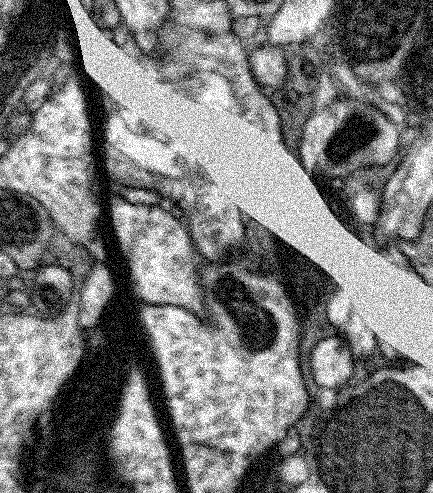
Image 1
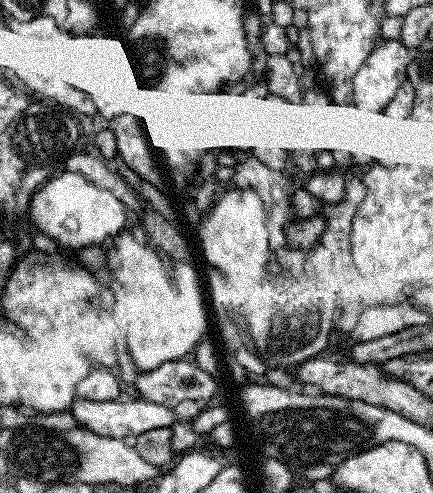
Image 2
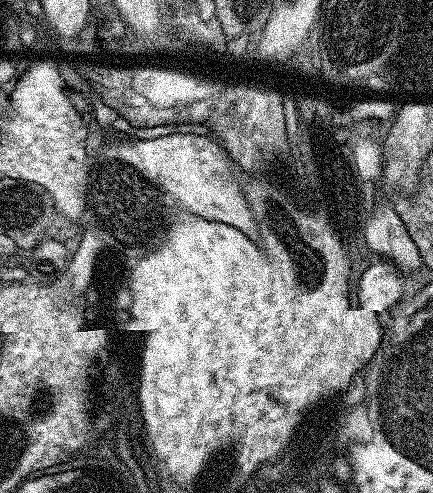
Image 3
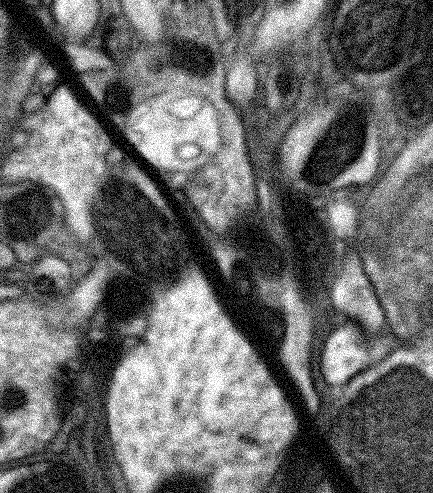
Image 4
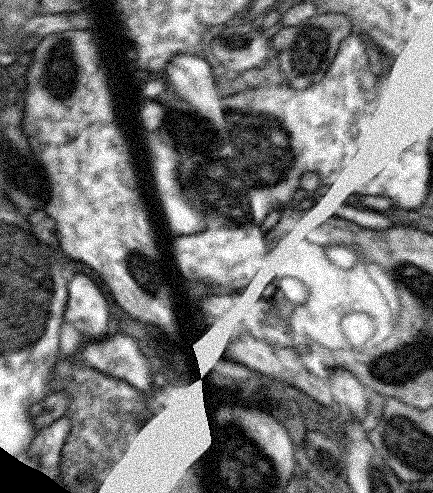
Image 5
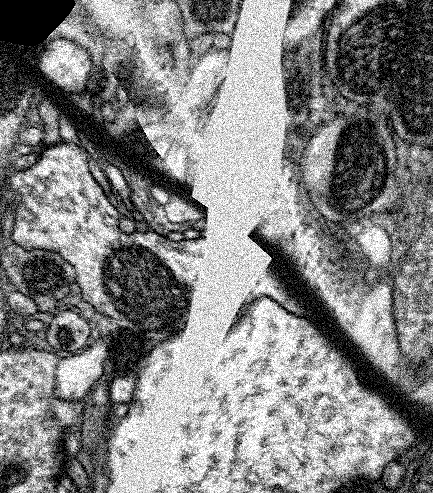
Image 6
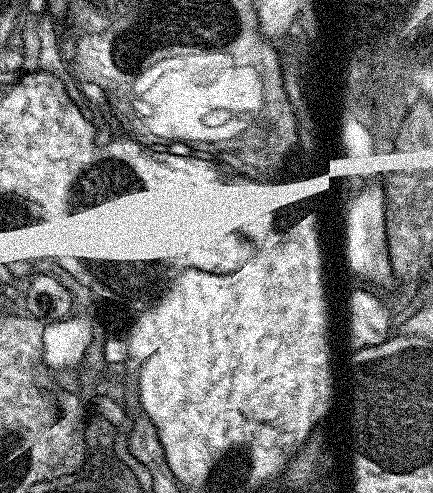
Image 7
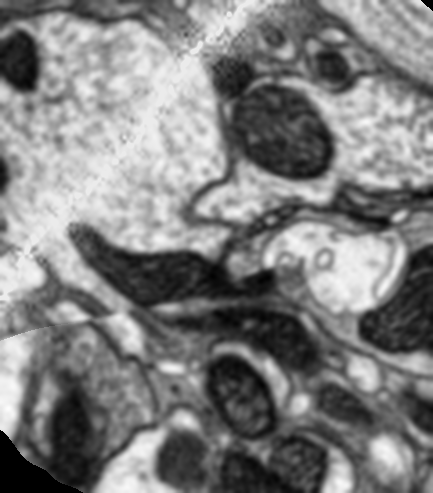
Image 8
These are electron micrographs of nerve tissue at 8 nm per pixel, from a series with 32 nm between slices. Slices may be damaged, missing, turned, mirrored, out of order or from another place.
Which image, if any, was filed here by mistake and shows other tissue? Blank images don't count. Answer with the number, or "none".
2

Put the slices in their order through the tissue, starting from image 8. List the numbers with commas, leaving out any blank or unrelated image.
8, 7, 6, 5, 4, 3, 1

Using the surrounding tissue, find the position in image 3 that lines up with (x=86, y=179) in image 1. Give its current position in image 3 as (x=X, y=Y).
(x=80, y=154)

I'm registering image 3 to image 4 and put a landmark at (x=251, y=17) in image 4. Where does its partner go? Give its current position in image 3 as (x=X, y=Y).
(x=261, y=10)

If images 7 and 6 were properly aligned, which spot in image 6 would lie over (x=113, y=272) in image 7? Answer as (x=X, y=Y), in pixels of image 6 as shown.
(x=132, y=300)

